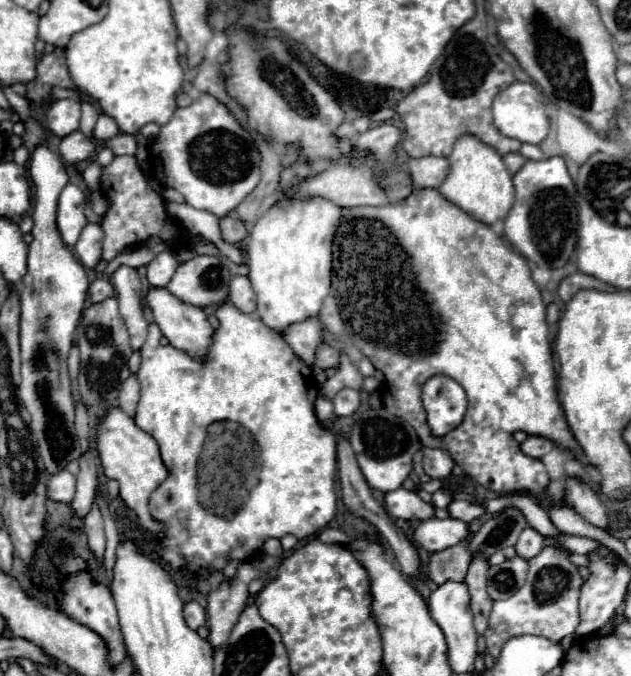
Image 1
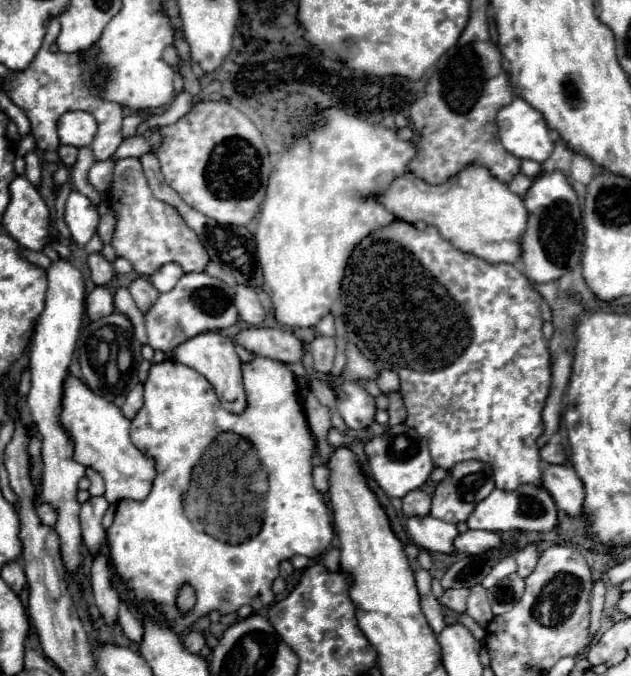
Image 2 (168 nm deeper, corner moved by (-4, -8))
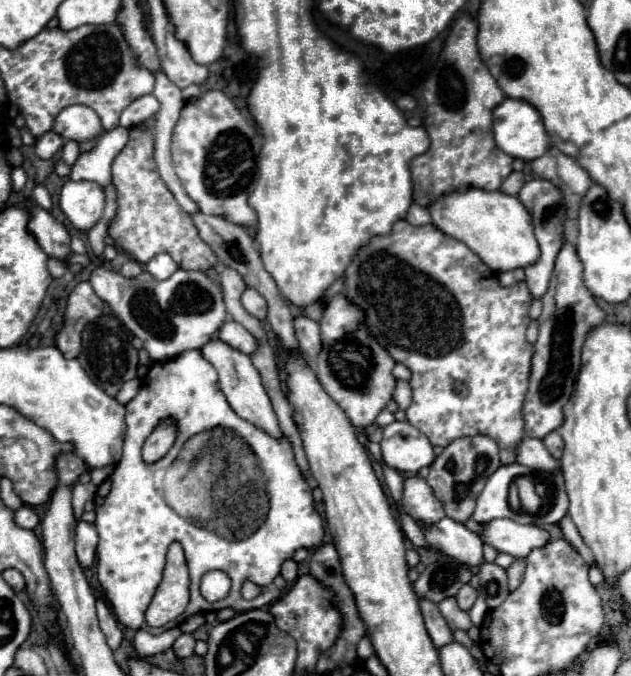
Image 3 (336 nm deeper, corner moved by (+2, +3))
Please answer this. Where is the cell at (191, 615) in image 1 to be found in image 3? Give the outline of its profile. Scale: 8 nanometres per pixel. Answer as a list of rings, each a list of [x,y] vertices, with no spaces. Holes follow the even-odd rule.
[[[180,634],[180,638],[174,642],[174,652],[178,658],[186,658],[194,654],[194,644],[196,638],[192,634]]]

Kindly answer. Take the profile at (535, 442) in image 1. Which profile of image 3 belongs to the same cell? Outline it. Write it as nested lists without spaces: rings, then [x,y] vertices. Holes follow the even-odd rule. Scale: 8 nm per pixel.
[[[556,430],[550,432],[550,434],[544,438],[544,446],[548,448],[548,452],[550,452],[554,458],[560,460],[560,456],[562,456],[562,448],[564,448],[564,442],[562,442],[562,436],[560,436]]]

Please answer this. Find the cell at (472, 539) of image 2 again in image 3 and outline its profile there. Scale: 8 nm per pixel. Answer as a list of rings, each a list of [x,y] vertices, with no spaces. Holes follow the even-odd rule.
[[[506,518],[482,524],[478,536],[484,544],[490,544],[498,552],[506,552],[514,558],[526,558],[534,548],[540,548],[550,538],[546,530],[534,524],[518,524]]]

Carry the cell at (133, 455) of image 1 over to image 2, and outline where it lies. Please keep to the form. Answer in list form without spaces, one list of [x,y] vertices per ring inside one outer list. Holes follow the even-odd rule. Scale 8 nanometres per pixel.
[[[68,375],[64,381],[64,399],[60,411],[60,427],[72,435],[76,443],[76,461],[84,463],[84,467],[92,467],[98,471],[106,483],[106,499],[108,503],[116,503],[120,499],[136,499],[142,501],[156,477],[154,461],[144,457],[130,441],[130,421],[122,415],[122,411],[96,395],[82,379]]]

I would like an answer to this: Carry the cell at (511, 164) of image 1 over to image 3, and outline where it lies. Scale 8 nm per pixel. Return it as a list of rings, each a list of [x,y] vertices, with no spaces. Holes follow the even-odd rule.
[[[512,172],[512,174],[502,182],[500,190],[502,190],[502,192],[506,192],[506,194],[516,196],[516,194],[520,192],[520,188],[522,188],[522,184],[524,184],[524,182],[526,182],[526,178],[524,178],[524,174],[522,174],[522,172]]]

